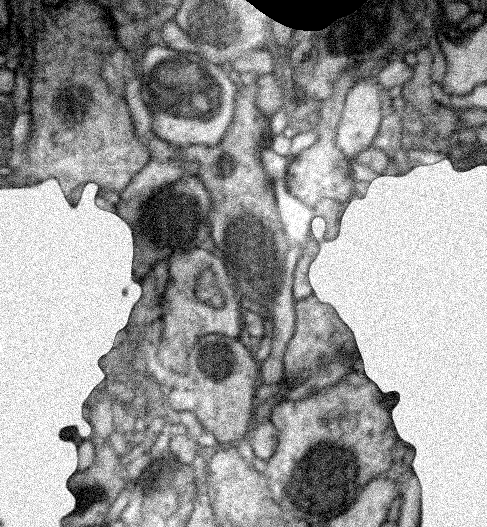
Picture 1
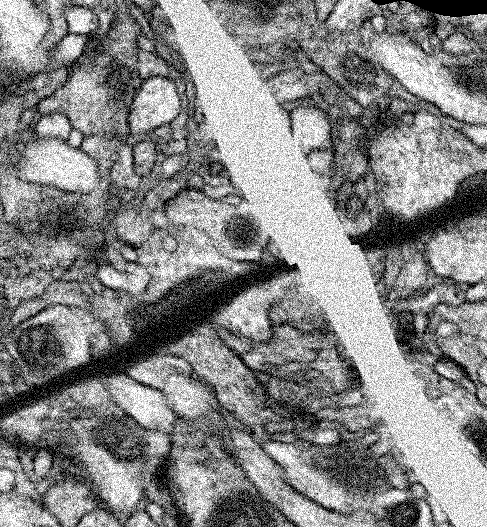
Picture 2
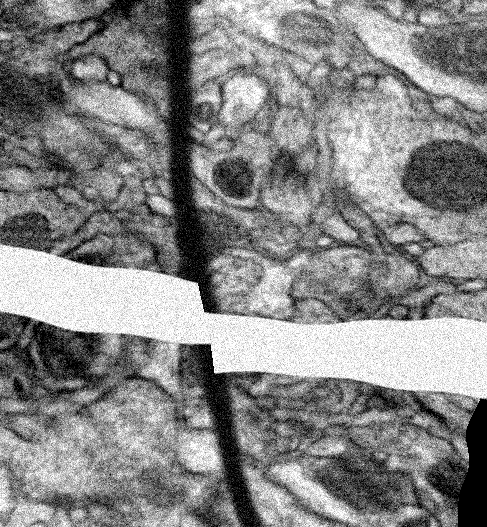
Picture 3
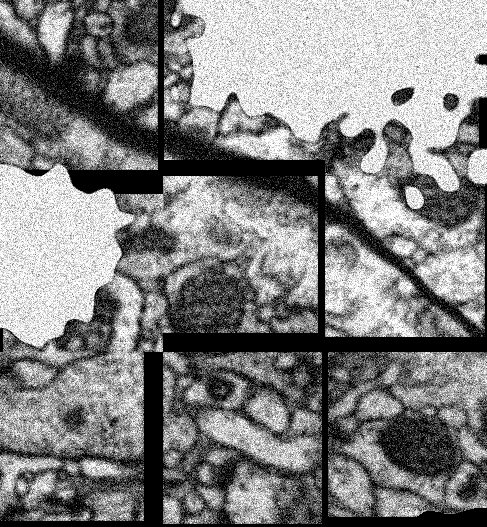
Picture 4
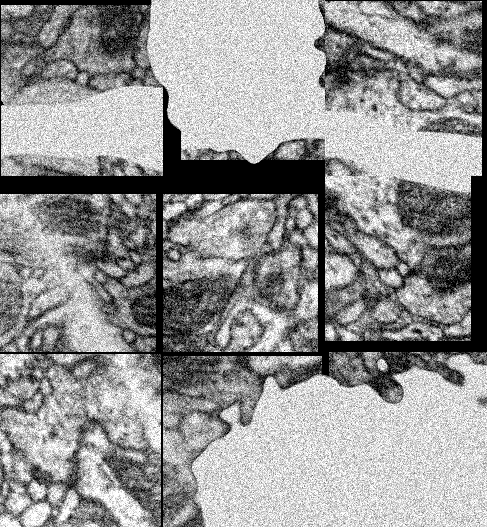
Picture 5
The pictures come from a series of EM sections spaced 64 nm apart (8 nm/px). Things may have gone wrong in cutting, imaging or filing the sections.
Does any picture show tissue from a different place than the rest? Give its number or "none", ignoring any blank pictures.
none

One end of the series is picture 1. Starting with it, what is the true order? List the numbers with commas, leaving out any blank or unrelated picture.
1, 4, 3, 2, 5

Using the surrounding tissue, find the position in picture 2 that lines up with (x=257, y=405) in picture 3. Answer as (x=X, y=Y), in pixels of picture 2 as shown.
(x=251, y=376)

